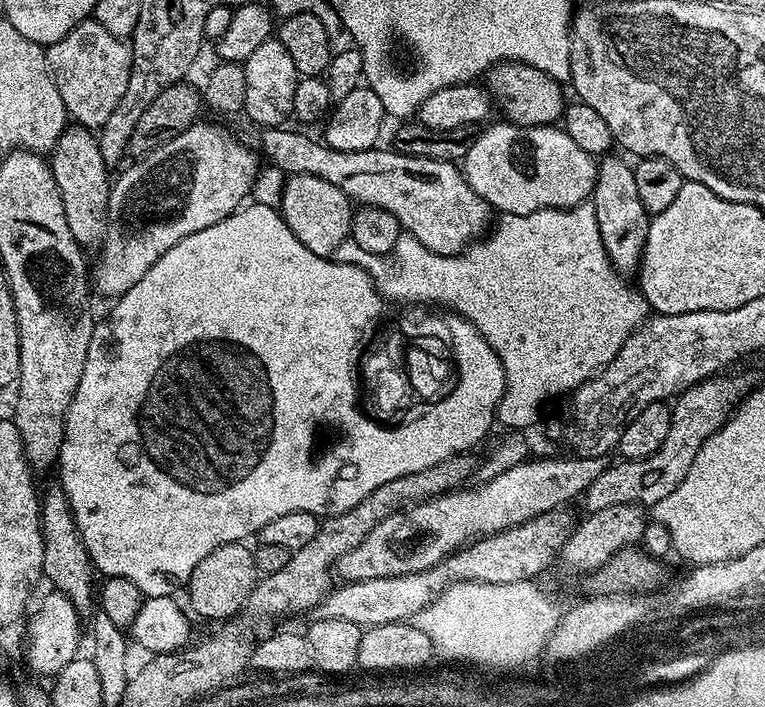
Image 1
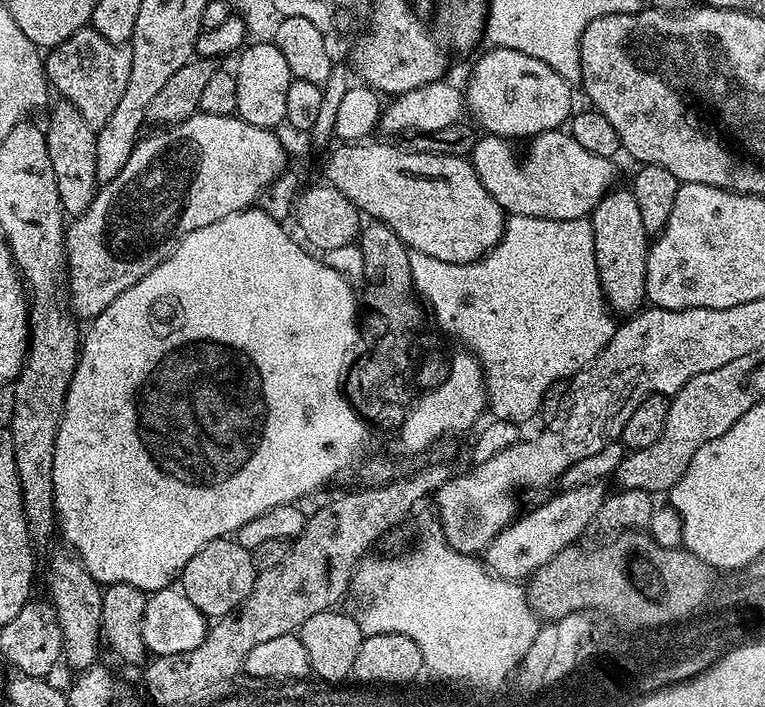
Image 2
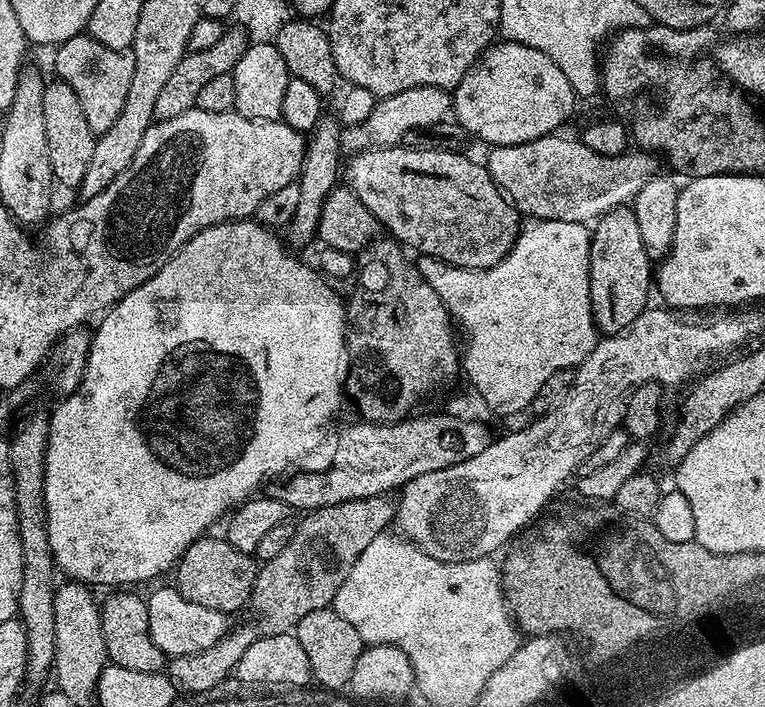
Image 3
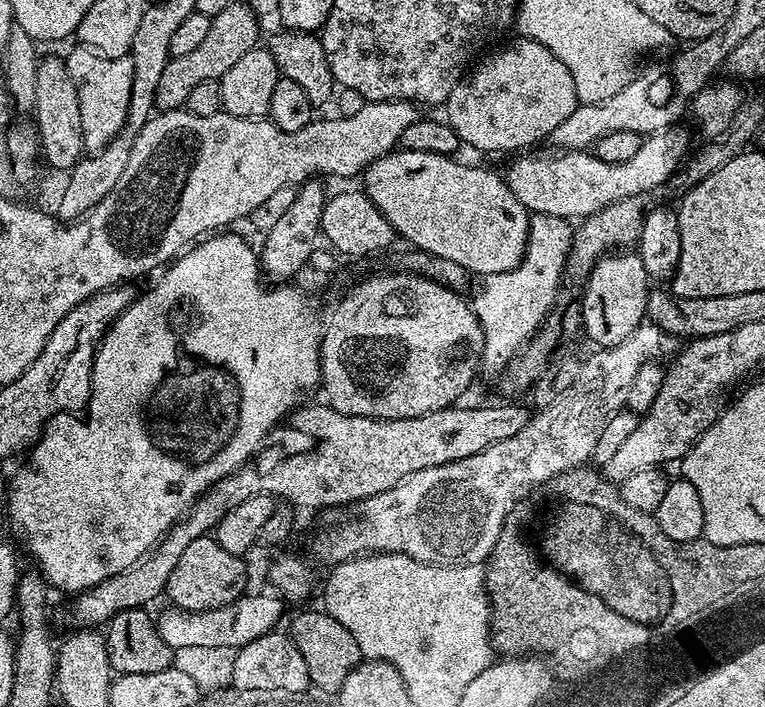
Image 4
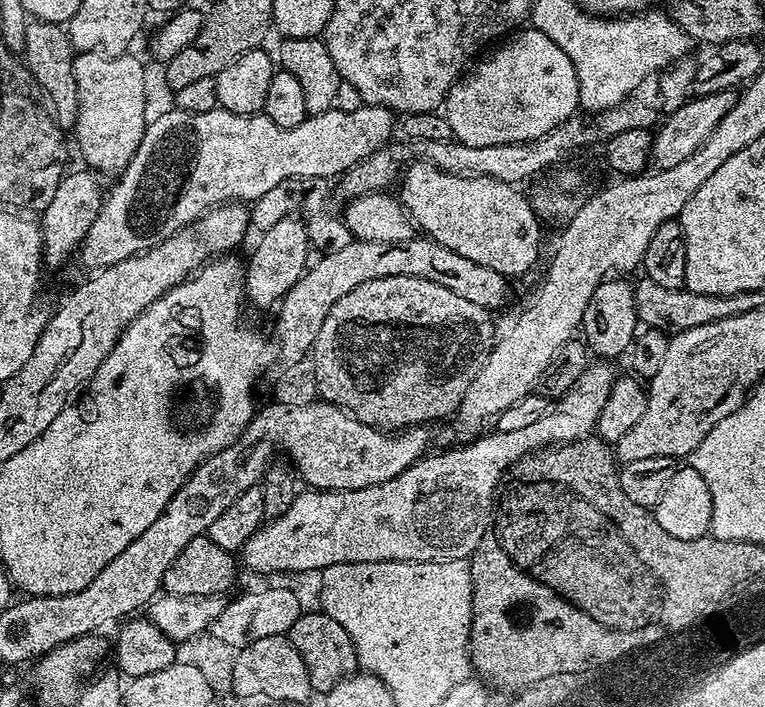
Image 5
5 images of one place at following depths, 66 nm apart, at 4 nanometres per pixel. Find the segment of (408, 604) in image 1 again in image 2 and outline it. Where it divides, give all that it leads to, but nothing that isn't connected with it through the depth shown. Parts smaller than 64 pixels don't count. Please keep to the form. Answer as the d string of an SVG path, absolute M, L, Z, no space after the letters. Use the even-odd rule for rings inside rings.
M597 482L577 488L564 488L557 496L530 509L525 516L517 515L484 549L482 559L488 569L504 580L527 581L532 573L546 566L550 558L554 558L564 548L575 545L579 541L576 539L594 524L604 505L604 487L603 483Z

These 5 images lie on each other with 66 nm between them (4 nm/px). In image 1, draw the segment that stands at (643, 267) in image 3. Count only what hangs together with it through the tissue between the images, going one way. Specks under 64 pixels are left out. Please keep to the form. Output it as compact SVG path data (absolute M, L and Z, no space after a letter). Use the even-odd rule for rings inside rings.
M608 154L599 161L596 169L596 185L590 197L591 203L596 206L598 218L598 234L602 234L602 246L606 246L606 254L616 271L621 274L635 273L640 267L640 256L644 253L644 243L648 233L649 212L644 209L638 198L638 186L634 183L634 167L623 160L623 155Z

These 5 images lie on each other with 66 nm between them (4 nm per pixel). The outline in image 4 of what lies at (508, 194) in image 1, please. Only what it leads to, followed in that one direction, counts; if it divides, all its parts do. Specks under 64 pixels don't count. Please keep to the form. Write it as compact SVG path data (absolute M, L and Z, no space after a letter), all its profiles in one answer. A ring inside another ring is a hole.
M673 126L647 133L641 139L638 154L634 154L634 158L629 158L626 162L602 162L588 150L556 150L551 153L553 156L517 155L517 160L506 171L508 189L532 214L560 216L567 221L571 221L572 216L592 216L614 202L630 196L639 197L642 192L662 187L676 171L676 175L681 171L689 152L688 132L680 127Z

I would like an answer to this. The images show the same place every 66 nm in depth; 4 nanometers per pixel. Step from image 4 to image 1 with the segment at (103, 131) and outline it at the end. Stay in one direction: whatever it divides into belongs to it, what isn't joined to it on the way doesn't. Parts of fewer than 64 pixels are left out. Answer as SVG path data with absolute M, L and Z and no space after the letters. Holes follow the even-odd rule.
M95 18L83 20L66 38L47 45L48 68L69 117L79 127L99 130L118 107L130 82L132 46L125 37L110 34Z

